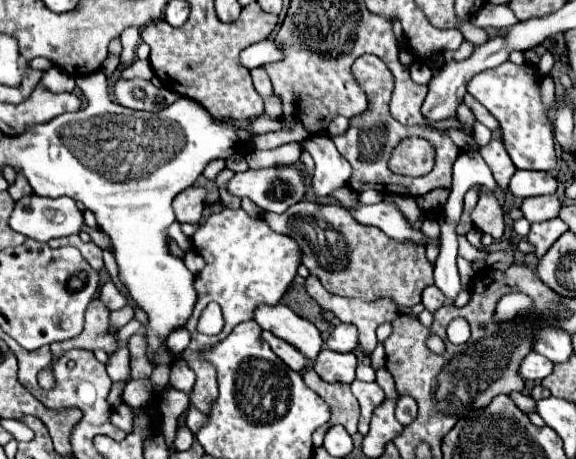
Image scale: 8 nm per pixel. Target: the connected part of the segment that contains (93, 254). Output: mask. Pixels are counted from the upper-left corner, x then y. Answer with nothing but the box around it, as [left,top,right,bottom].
[49,235,103,271]

